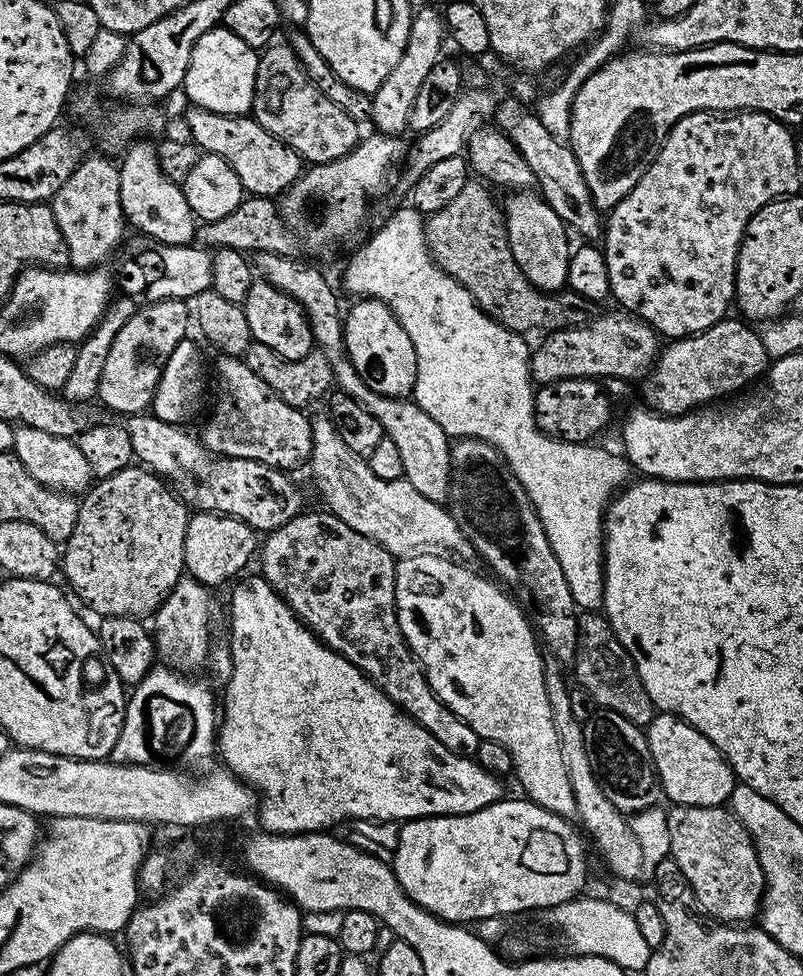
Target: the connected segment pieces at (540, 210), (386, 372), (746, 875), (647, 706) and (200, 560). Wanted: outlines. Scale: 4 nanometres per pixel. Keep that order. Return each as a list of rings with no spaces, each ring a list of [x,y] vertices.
[[[516,190],[509,196],[512,197],[508,204],[503,205],[503,211],[507,217],[510,246],[518,266],[533,289],[548,290],[551,284],[556,287],[553,289],[563,289],[572,274],[574,255],[573,245],[568,245],[569,229],[564,227],[562,218],[554,214],[543,195],[532,190]]]
[[[367,298],[352,308],[343,321],[345,346],[348,358],[367,381],[368,385],[378,394],[391,399],[405,399],[416,391],[416,347],[406,334],[399,316],[389,305],[379,298]]]
[[[673,807],[669,815],[671,830],[671,859],[679,866],[680,872],[690,884],[700,904],[701,911],[722,924],[752,924],[758,916],[758,906],[762,902],[762,887],[766,883],[760,868],[756,866],[756,856],[748,848],[748,830],[740,827],[740,820],[731,809]]]
[[[584,612],[580,621],[579,647],[575,653],[576,676],[585,690],[593,690],[601,709],[620,714],[640,729],[647,729],[658,714],[655,702],[607,619],[600,612]]]
[[[204,514],[200,521],[196,518],[189,519],[188,533],[186,534],[186,550],[184,551],[184,569],[187,577],[197,581],[202,586],[214,590],[230,580],[235,581],[241,575],[240,571],[252,560],[252,555],[257,555],[256,532],[239,515]]]

